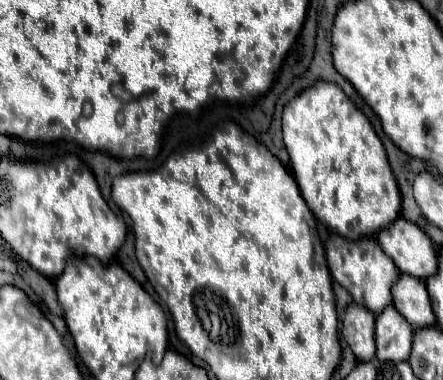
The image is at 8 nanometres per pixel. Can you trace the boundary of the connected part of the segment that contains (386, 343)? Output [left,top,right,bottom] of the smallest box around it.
[376,306,412,362]

